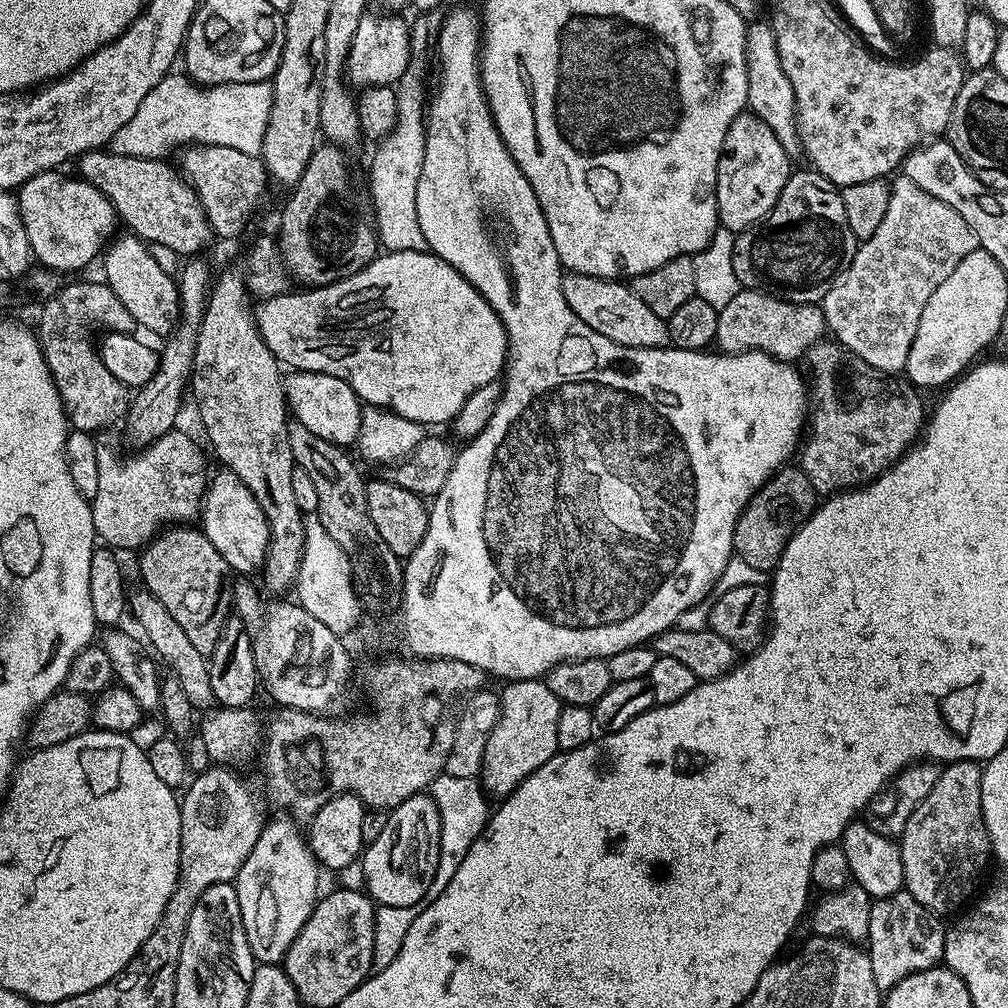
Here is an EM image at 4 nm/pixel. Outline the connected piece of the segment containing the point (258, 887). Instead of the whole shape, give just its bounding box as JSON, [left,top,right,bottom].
[234,819,322,964]

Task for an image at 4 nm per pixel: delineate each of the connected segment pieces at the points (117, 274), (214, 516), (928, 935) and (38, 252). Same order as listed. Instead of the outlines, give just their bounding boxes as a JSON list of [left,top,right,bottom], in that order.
[[102,232,180,335],[198,470,270,574],[866,890,944,990],[16,172,118,274]]

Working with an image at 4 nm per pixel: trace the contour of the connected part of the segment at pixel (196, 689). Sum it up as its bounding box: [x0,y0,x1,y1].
[130,590,216,710]

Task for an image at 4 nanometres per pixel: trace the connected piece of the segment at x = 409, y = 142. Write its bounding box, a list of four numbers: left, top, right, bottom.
[368,70,428,252]

